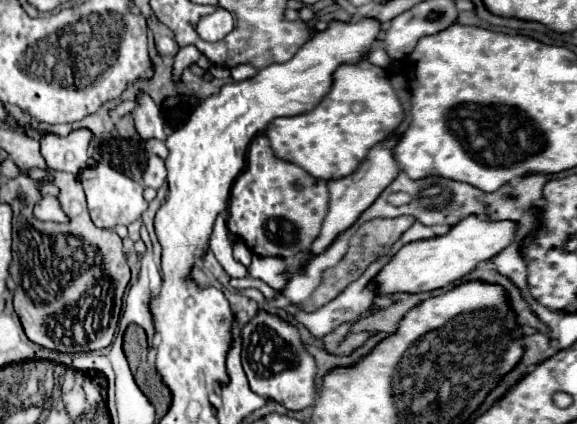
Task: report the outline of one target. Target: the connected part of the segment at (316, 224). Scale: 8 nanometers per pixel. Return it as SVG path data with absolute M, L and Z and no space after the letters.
M260 134L252 140L246 170L230 192L228 228L232 234L240 236L254 254L286 260L308 252L318 238L322 220L328 212L328 198L330 194L324 180L312 180L312 176L296 168L296 164L276 160L268 138Z

